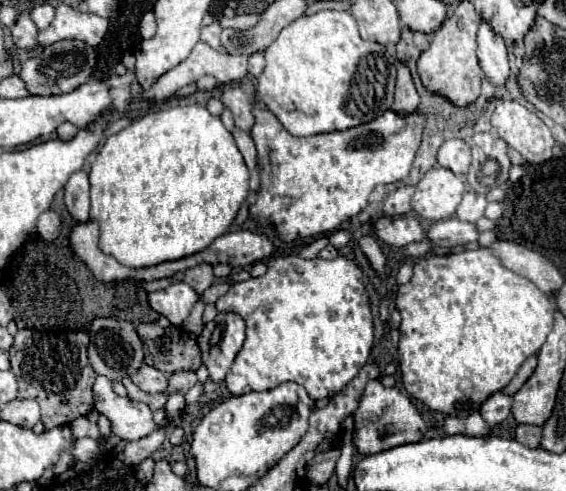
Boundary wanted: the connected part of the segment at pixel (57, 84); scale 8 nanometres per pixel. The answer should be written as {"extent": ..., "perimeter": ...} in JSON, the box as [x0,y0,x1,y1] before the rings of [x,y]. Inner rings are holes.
{"extent":[18,40,96,96],"perimeter":[[[66,40],[66,42],[56,42],[54,46],[46,46],[38,56],[28,58],[22,64],[18,76],[24,80],[32,96],[58,96],[72,92],[80,84],[84,84],[90,78],[94,64],[96,64],[96,50],[92,46],[86,46],[84,42]]]}

